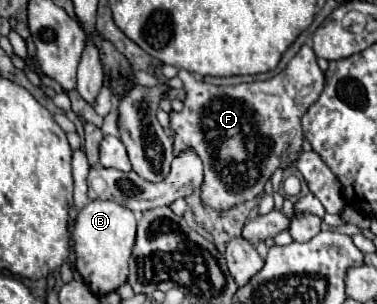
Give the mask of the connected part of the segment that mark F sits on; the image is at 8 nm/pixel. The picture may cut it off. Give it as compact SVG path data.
M309 43L301 47L301 51L289 61L289 65L267 81L241 83L235 87L217 87L203 81L197 81L189 71L179 71L179 79L185 87L185 107L175 113L169 111L169 127L173 129L173 155L185 153L193 149L203 161L203 185L201 185L201 203L205 207L215 209L217 213L225 213L231 207L251 201L263 193L265 183L273 177L277 169L289 169L295 163L295 157L303 151L303 113L319 99L319 93L325 85L325 73L317 65L317 57Z

